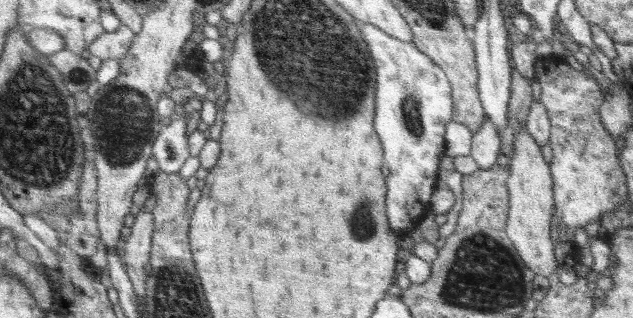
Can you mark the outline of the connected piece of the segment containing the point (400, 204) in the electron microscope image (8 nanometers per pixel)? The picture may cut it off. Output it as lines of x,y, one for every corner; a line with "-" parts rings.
372,24
360,26
360,32
362,36
366,36
370,52
374,52
374,64
378,64
378,118
374,120
373,127
382,138
382,148
386,148
386,168
390,175
387,180
390,190
386,196
389,224
402,234
401,230
410,230
414,226
412,218
422,216
416,214
416,204
423,204
426,208
431,206
430,196
433,196
434,184
439,180
438,164
443,164
440,158
445,156
445,133
448,131
448,124
452,122
454,104
451,84
445,72
412,44
398,42

